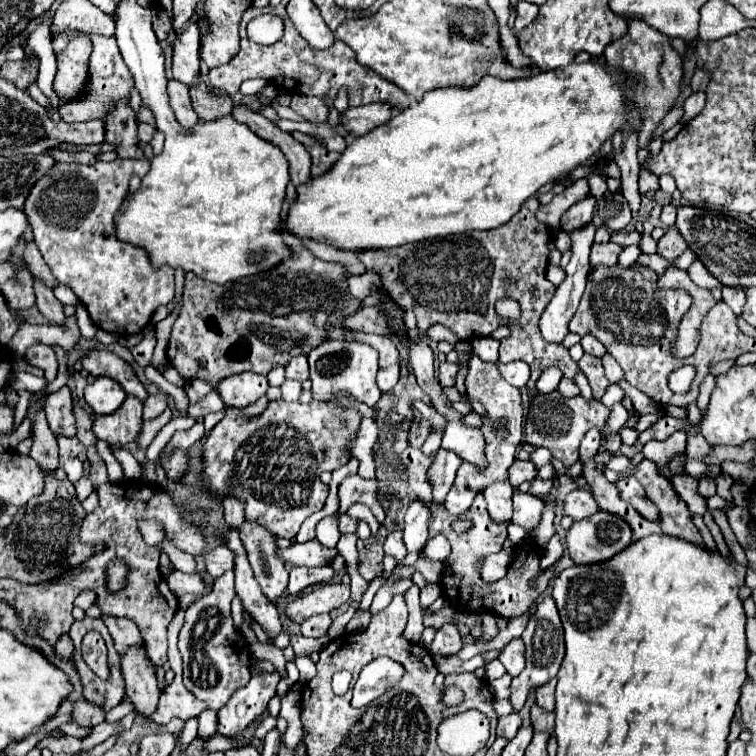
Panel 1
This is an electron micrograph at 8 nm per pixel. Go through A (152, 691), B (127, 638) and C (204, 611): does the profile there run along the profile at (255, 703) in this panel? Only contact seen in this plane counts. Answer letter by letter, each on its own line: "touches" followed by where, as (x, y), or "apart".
A: apart
B: apart
C: touches (233, 693)

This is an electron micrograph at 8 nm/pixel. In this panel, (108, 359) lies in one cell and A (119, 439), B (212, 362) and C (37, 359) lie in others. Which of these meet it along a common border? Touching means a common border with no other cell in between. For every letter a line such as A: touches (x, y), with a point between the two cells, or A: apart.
A: touches (135, 397)
B: apart
C: apart

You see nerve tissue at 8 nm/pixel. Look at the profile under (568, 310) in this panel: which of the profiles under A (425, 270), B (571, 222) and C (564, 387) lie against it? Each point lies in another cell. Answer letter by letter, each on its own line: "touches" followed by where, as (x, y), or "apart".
A: touches (541, 316)
B: touches (579, 228)
C: apart

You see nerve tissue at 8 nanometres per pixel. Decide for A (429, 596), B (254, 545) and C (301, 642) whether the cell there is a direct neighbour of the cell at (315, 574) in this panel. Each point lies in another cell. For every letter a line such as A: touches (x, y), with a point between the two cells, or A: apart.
A: apart
B: touches (287, 582)
C: apart

